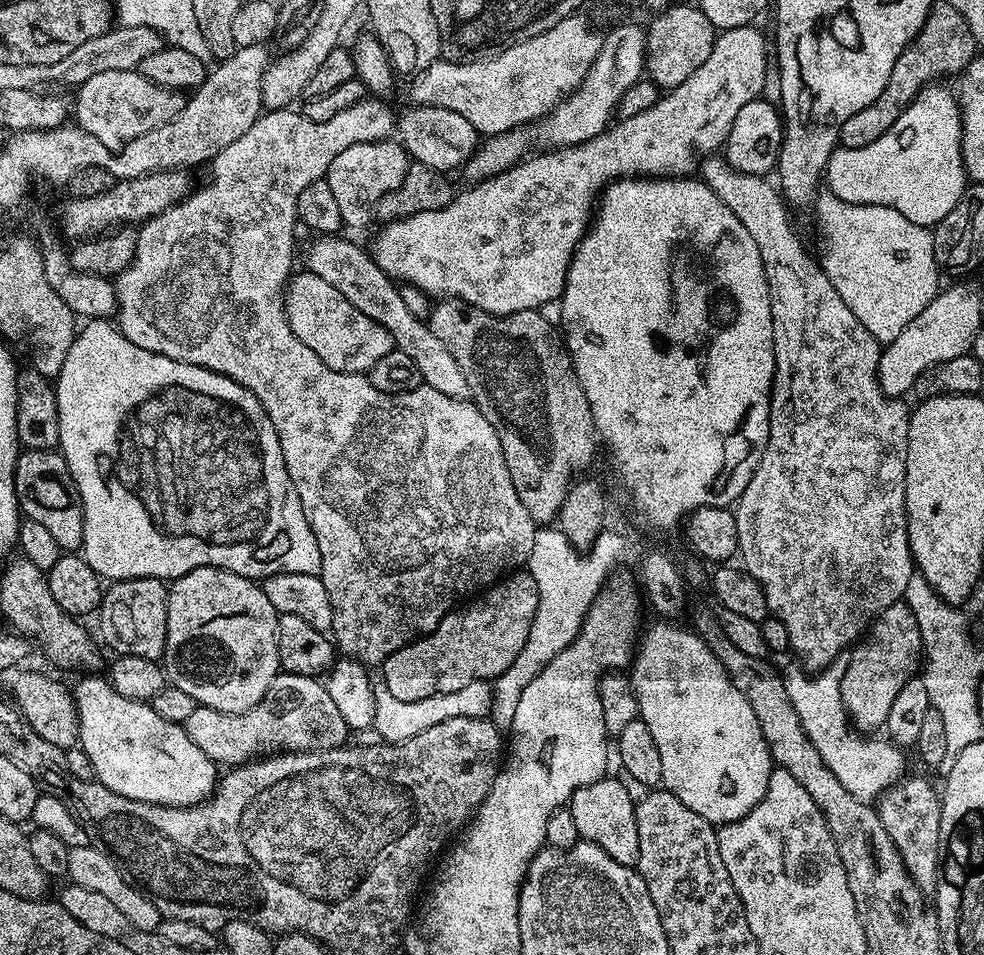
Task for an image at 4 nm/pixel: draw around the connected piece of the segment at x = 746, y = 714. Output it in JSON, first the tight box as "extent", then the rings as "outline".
{"extent":[630,622,774,826],"outline":[[[676,622],[656,623],[649,628],[647,625],[639,637],[630,665],[630,679],[640,707],[639,719],[646,722],[662,758],[663,787],[713,826],[738,822],[762,802],[774,767],[762,726],[758,726],[750,702],[746,702],[738,686],[730,682],[722,662],[718,662],[701,636],[679,628],[682,626]]]}

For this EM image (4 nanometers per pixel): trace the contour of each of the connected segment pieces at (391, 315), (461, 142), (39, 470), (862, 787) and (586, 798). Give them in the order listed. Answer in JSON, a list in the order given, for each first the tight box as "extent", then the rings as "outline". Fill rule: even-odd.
[{"extent":[307,235,469,398],"outline":[[[317,235],[316,240],[308,248],[307,271],[318,274],[334,286],[366,318],[378,322],[390,334],[395,351],[402,354],[410,354],[418,366],[418,374],[421,381],[427,387],[438,390],[447,396],[464,398],[469,395],[466,374],[462,374],[462,366],[454,362],[454,354],[446,346],[446,342],[440,341],[434,330],[430,330],[427,322],[414,318],[410,314],[406,302],[402,302],[402,294],[397,281],[392,281],[383,272],[381,265],[377,263],[371,255],[368,256],[356,244],[351,244],[348,240],[343,240],[343,235],[321,236]],[[380,267],[380,268],[379,268]]]},{"extent":[398,104,478,173],"outline":[[[429,104],[408,106],[398,116],[398,140],[403,144],[409,157],[415,163],[425,164],[435,172],[451,173],[451,168],[459,169],[471,158],[478,148],[478,134],[462,114]]]},{"extent":[14,448,84,554],"outline":[[[47,448],[21,451],[14,466],[14,486],[20,503],[20,511],[27,519],[46,526],[54,542],[65,553],[72,554],[84,543],[84,507],[78,494],[78,486],[59,451]]]},{"extent":[792,691,906,802],"outline":[[[801,691],[799,696],[798,694],[793,695],[792,704],[800,715],[800,721],[810,742],[814,742],[818,754],[822,754],[822,758],[828,769],[834,774],[834,778],[838,778],[838,782],[842,782],[842,786],[846,790],[850,790],[850,794],[854,794],[854,798],[865,802],[879,801],[887,788],[904,779],[906,775],[905,749],[896,747],[887,738],[872,740],[876,738],[865,738],[853,731],[851,727],[840,728],[840,724],[830,723],[832,716],[830,708],[824,709],[816,700],[812,700],[812,696],[806,691]]]},{"extent":[566,778,638,865],"outline":[[[605,778],[590,782],[574,790],[572,799],[566,807],[570,818],[574,818],[579,839],[594,842],[594,846],[602,846],[602,850],[606,850],[606,854],[610,854],[614,862],[635,865],[638,858],[636,800],[628,793],[629,785],[623,779],[620,780]]]}]

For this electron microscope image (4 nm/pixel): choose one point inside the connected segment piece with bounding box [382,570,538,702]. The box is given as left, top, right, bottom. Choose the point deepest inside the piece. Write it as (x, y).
(479, 642)

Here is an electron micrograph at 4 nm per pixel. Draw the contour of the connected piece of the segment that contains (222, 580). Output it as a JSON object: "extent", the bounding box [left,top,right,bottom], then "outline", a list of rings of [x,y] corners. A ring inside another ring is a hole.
{"extent":[162,568,281,714],"outline":[[[195,568],[177,580],[168,589],[168,617],[166,618],[166,650],[162,667],[168,684],[190,694],[197,705],[213,708],[226,714],[242,714],[258,702],[281,671],[278,658],[276,621],[278,613],[270,606],[263,587],[221,568]]]}

